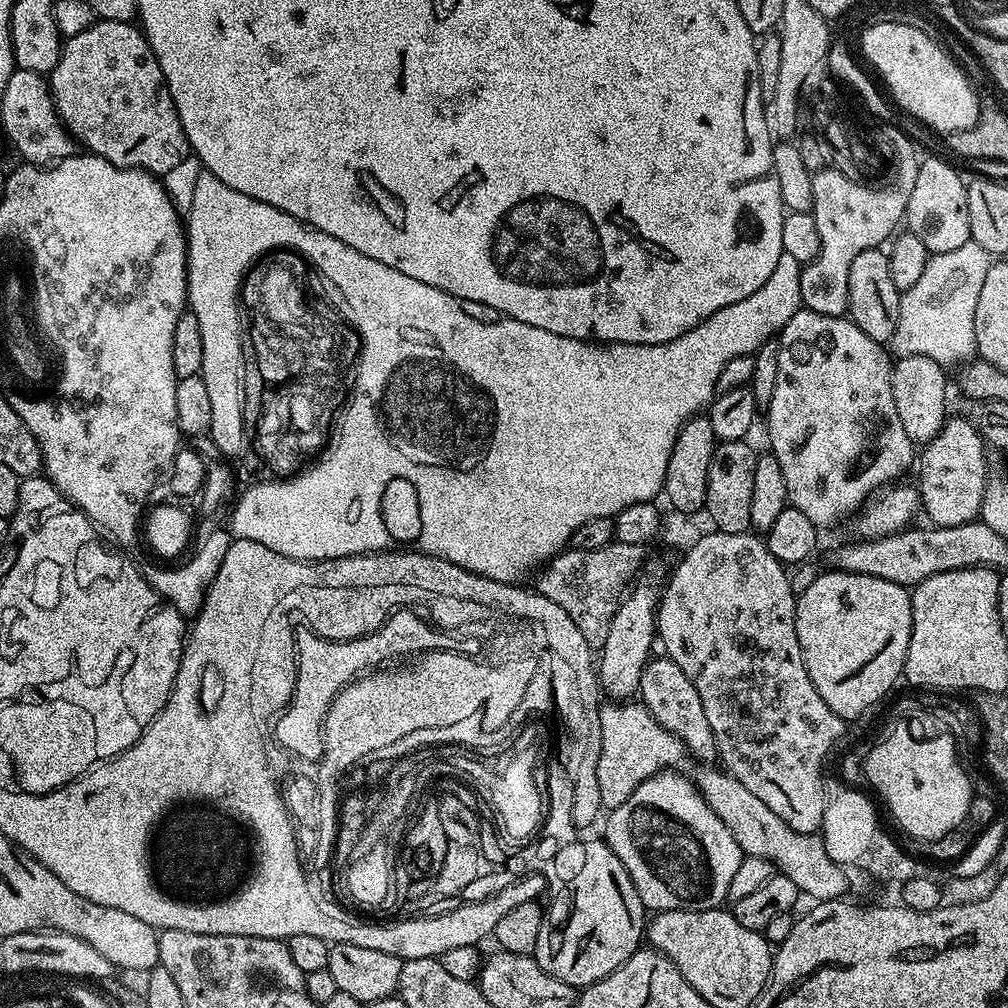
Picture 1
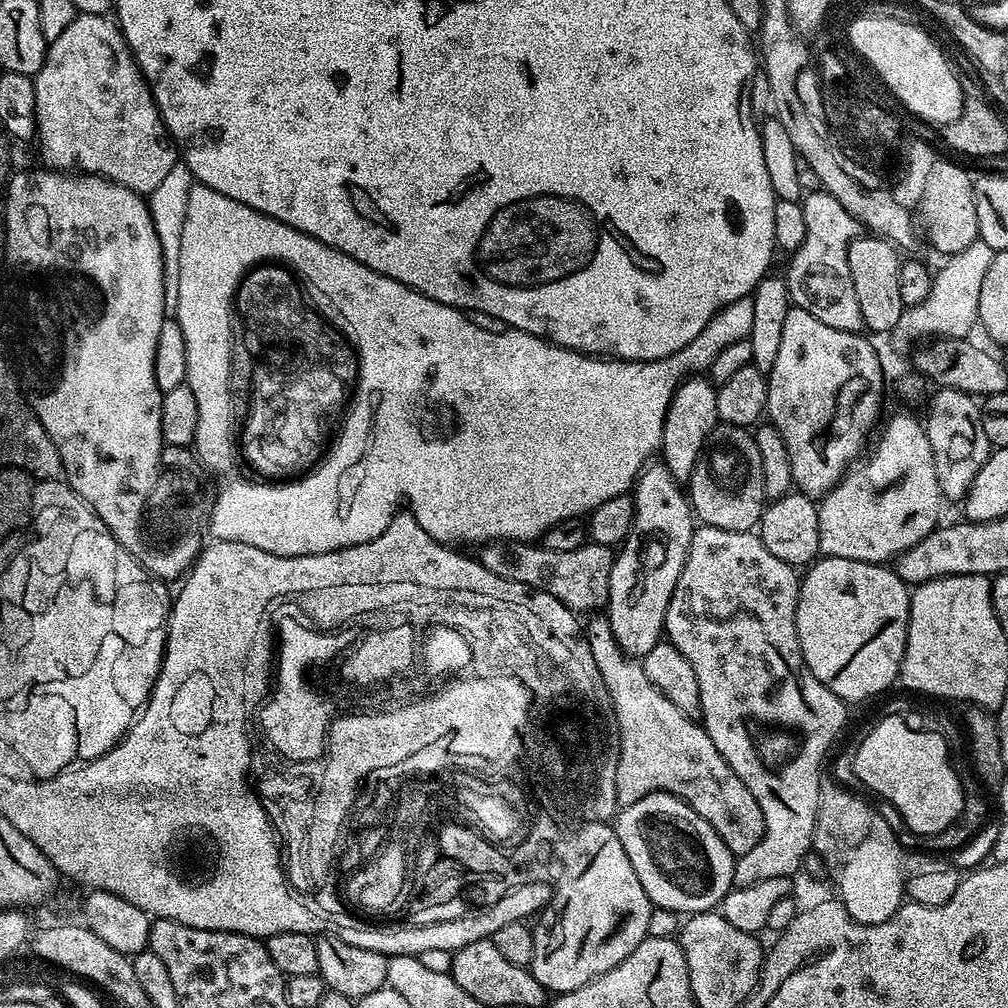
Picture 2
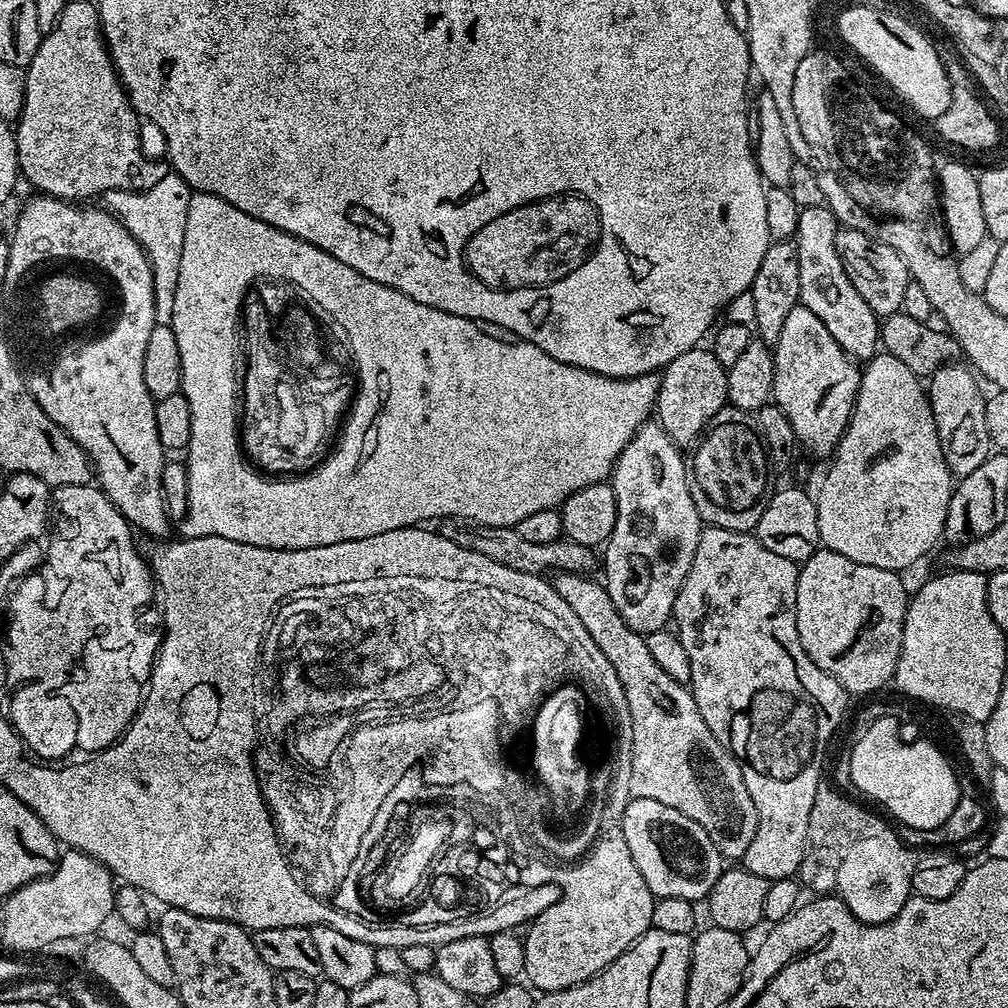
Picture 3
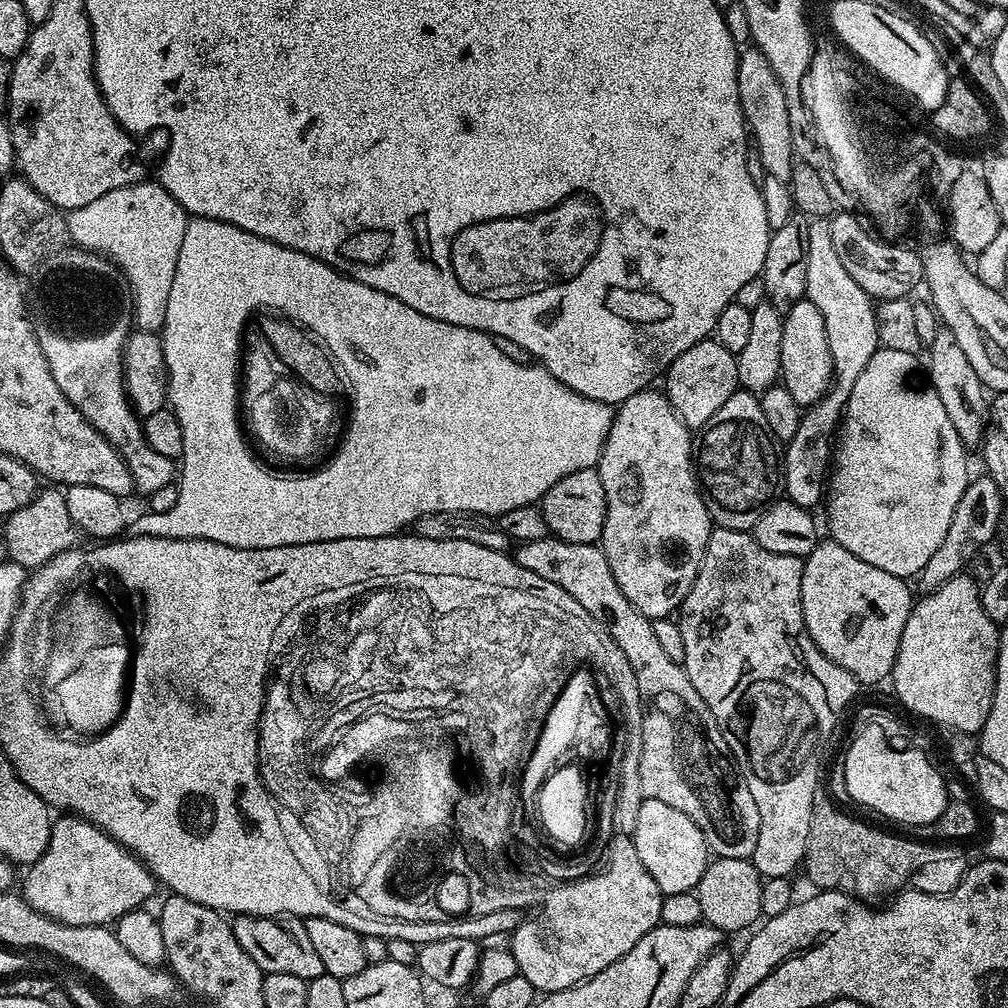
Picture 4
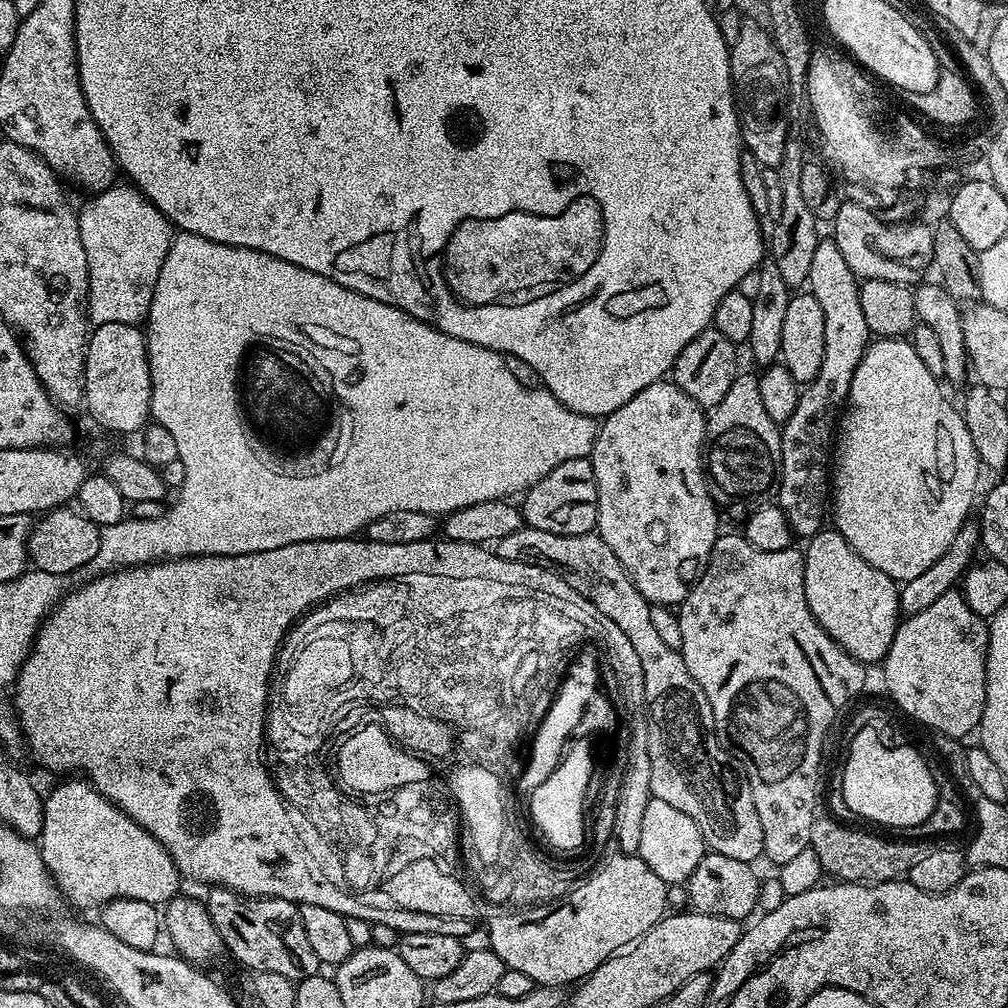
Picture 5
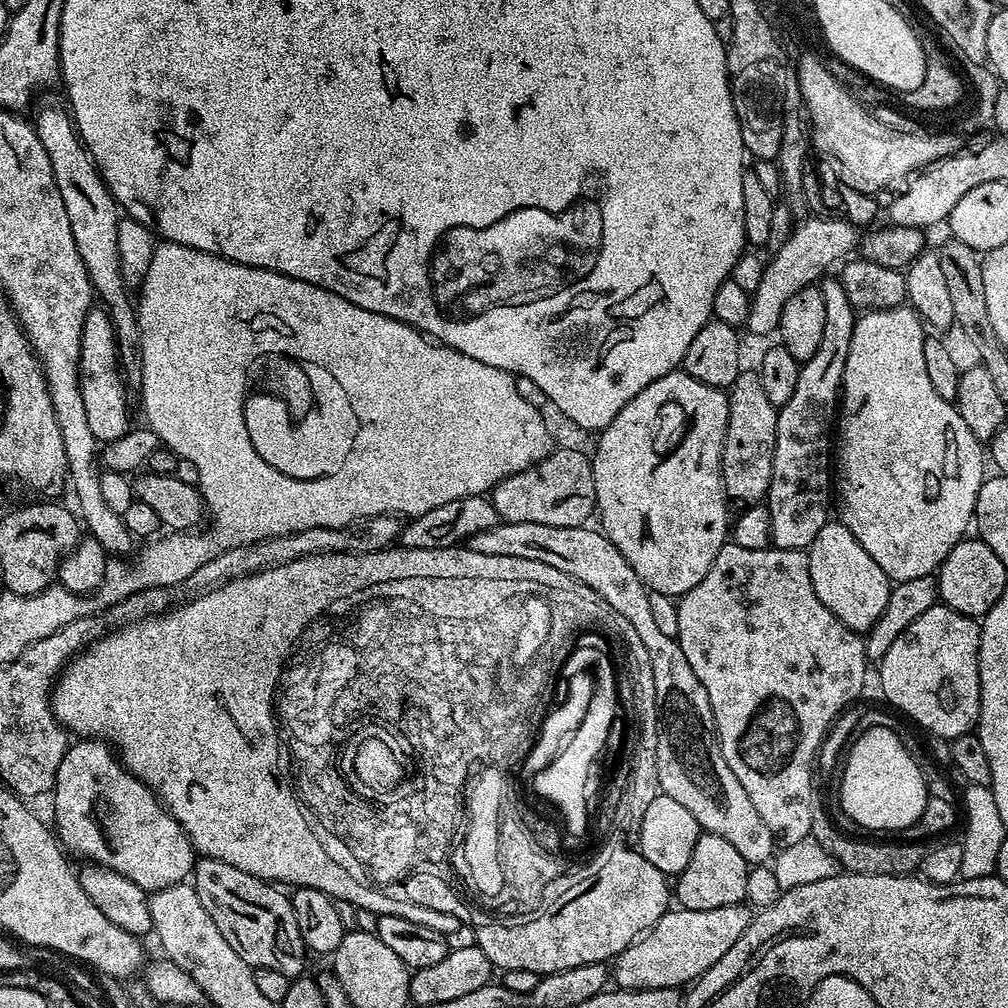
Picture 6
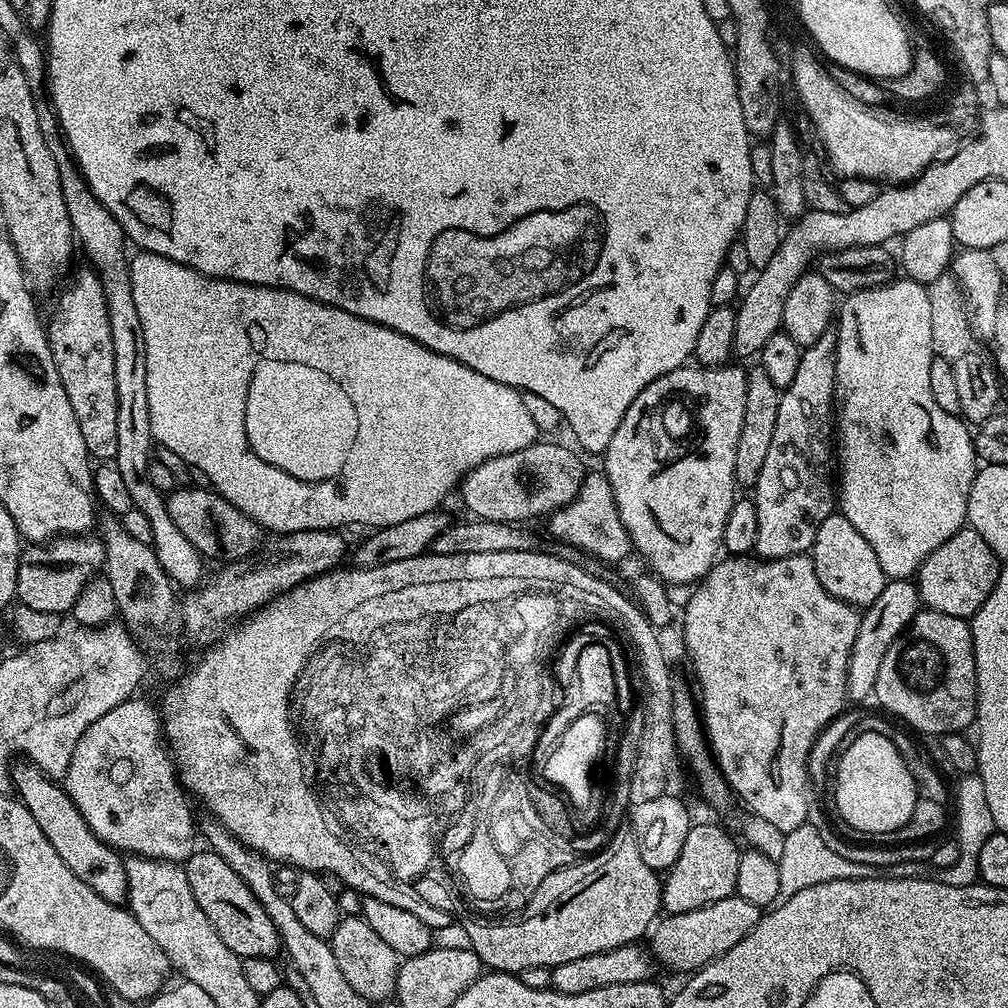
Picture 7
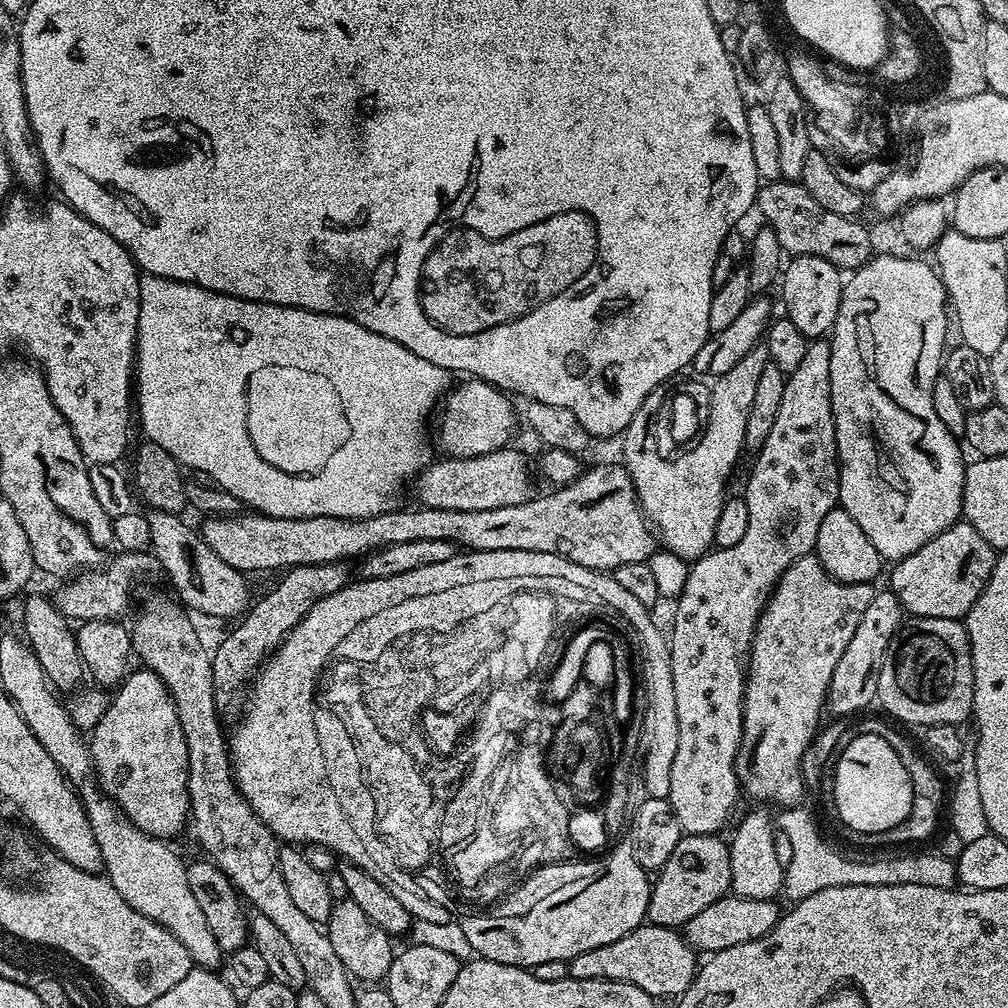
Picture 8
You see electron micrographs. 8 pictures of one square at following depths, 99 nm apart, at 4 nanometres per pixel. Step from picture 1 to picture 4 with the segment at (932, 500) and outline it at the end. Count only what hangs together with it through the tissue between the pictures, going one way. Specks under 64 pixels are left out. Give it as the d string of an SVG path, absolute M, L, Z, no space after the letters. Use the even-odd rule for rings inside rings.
M943 326L937 327L934 334L934 342L927 345L926 352L928 352L928 364L926 360L927 379L938 394L938 398L942 398L942 406L946 410L946 415L950 418L950 423L954 426L954 430L958 432L960 441L962 441L965 448L969 450L975 449L984 438L986 417L990 412L990 404L986 396L984 400L984 395L986 395L984 383L980 381L978 374L974 374L974 366L970 366L970 362L966 358L966 353L962 350L962 346L958 346L958 342L954 342L954 334L949 328Z

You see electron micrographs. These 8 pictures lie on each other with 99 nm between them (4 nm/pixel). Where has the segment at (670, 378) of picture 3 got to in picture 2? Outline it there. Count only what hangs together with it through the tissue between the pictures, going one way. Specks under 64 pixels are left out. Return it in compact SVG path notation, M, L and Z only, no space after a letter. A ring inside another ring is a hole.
M693 374L681 383L672 398L672 405L664 418L664 433L660 439L660 447L662 463L677 482L691 481L696 463L705 455L706 445L711 441L712 432L718 426L720 415L716 390L717 385L713 384L711 379Z

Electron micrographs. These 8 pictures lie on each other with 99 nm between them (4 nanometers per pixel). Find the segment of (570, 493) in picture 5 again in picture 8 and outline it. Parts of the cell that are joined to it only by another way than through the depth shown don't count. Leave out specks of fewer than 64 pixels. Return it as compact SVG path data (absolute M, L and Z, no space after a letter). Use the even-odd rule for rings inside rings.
M505 446L490 454L453 456L429 463L415 477L416 496L425 508L442 510L498 510L498 506L518 506L531 500L532 472L528 460L513 446Z

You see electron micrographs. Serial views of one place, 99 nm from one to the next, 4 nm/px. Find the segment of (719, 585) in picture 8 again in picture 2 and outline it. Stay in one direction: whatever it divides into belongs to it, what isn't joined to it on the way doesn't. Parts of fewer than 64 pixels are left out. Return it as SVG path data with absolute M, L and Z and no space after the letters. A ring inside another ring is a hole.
M809 192L803 197L806 214L806 242L791 253L786 271L788 299L795 307L814 314L818 322L834 326L834 330L859 333L864 328L862 310L858 310L858 294L854 294L854 278L850 278L848 248L861 235L862 226L829 192Z

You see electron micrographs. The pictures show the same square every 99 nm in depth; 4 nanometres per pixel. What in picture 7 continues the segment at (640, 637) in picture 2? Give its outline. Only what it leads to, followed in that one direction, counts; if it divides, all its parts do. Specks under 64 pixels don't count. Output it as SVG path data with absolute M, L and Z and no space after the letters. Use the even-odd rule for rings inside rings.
M729 362L718 368L685 366L668 376L658 378L630 402L630 410L618 422L618 430L610 438L610 446L602 454L602 471L610 482L622 526L626 526L632 547L649 564L651 571L665 584L695 585L704 579L722 552L722 530L730 506L738 499L734 458L738 454L738 438L742 434L742 418L746 418L746 382L748 373ZM671 396L692 400L696 411L696 433L683 444L668 433L664 425L664 403Z

